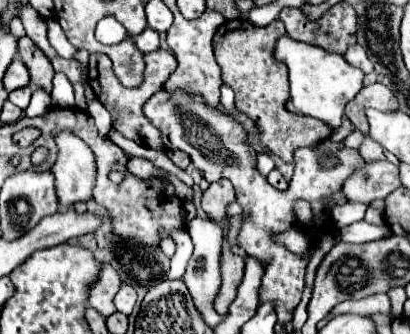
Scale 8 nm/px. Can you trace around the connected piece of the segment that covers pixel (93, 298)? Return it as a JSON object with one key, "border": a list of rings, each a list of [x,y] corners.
{"border":[[[102,263],[100,265],[100,273],[98,273],[98,279],[90,285],[90,293],[88,293],[88,305],[94,307],[100,315],[108,317],[116,311],[112,299],[114,295],[118,293],[122,281],[116,273],[114,267],[110,267],[108,263]]]}

